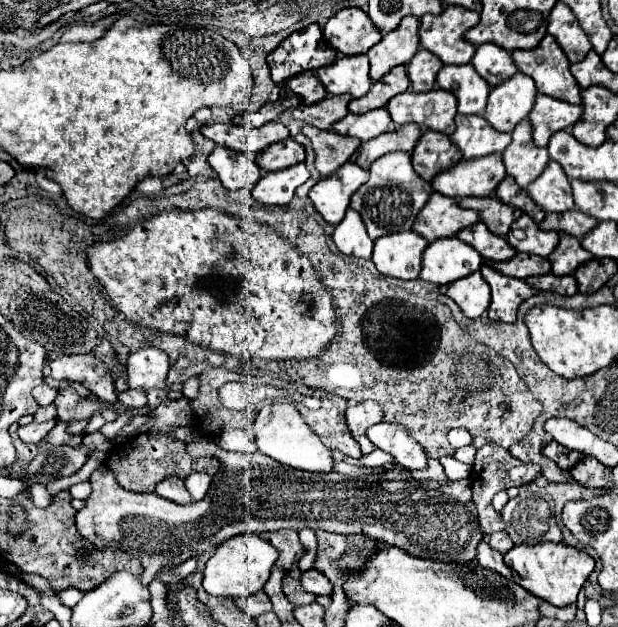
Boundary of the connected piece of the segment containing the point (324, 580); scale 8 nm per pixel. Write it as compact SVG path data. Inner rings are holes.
M311 568L311 570L305 570L301 574L301 586L305 592L313 592L313 594L323 594L323 596L329 596L331 594L331 582L325 574L321 574L319 570Z

